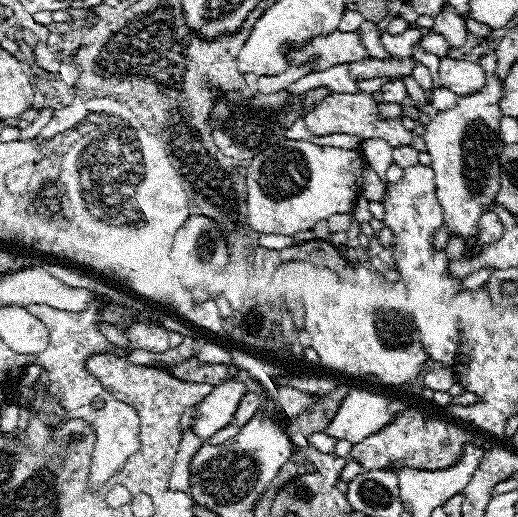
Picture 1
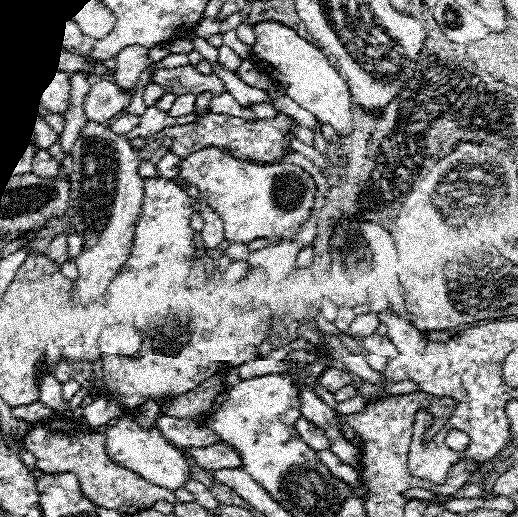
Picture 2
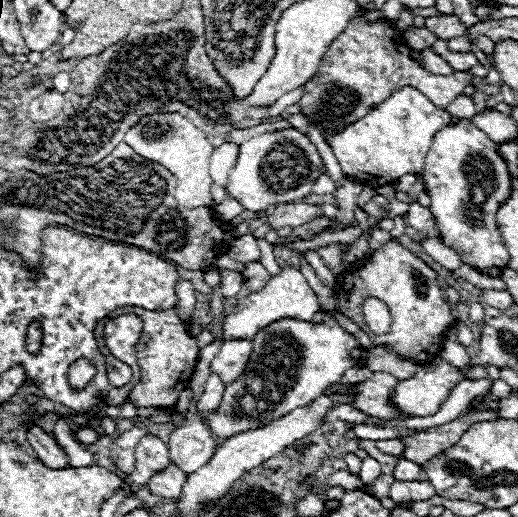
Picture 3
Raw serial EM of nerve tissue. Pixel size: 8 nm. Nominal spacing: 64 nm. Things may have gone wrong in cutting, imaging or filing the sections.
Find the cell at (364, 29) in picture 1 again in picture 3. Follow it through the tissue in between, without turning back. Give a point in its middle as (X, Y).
(393, 8)

